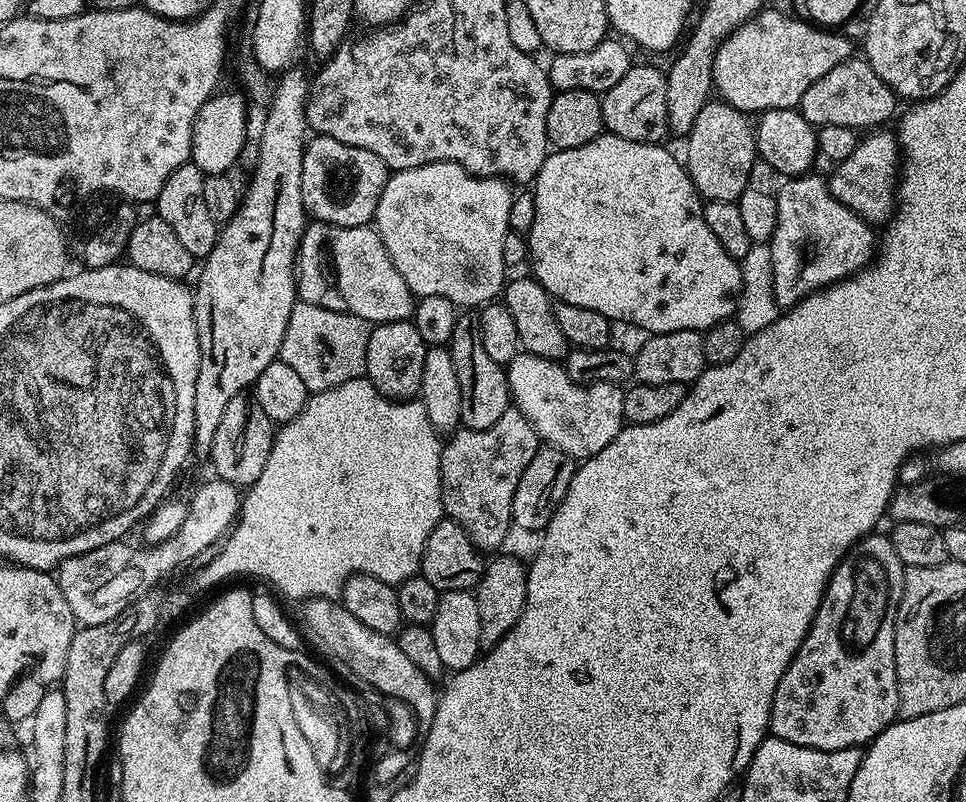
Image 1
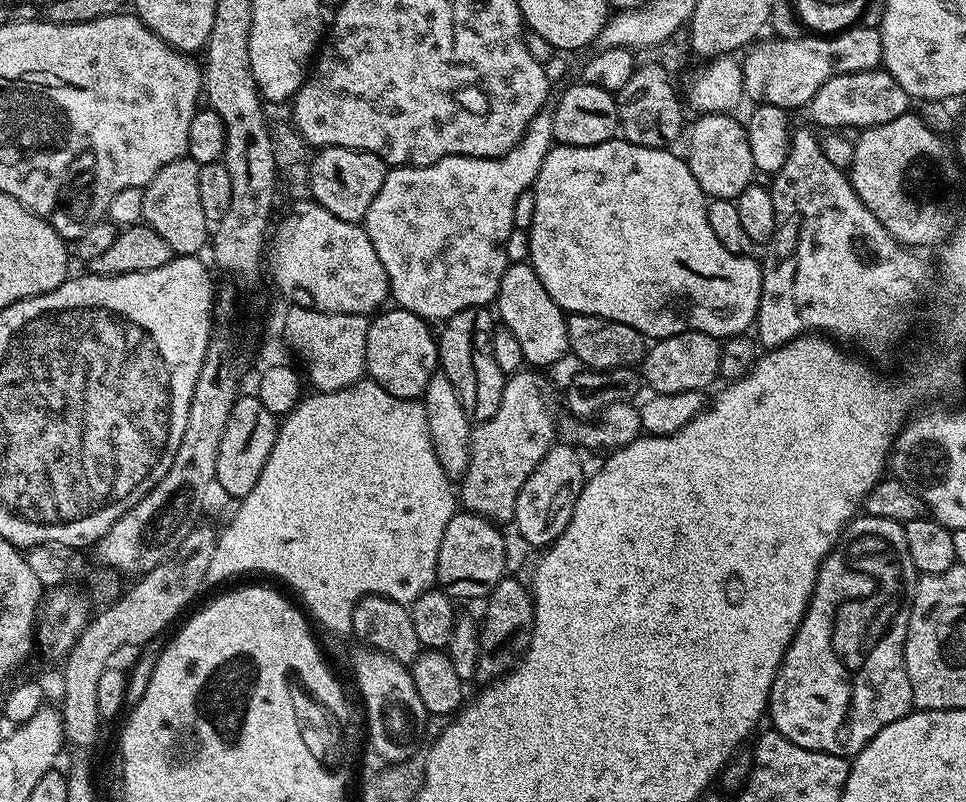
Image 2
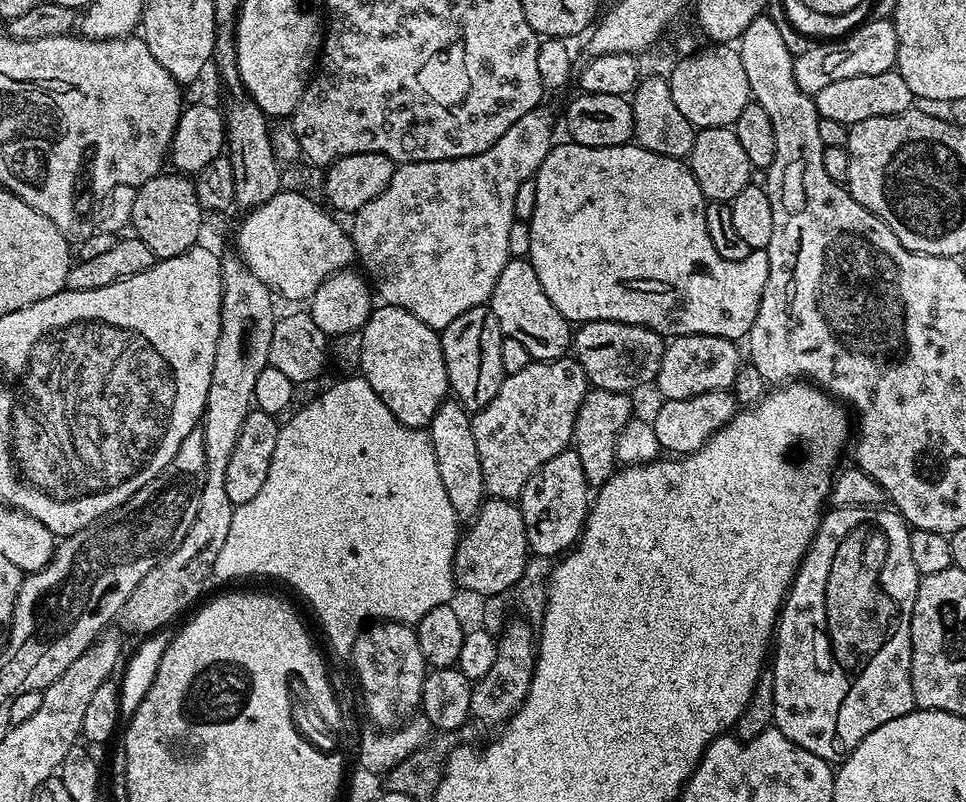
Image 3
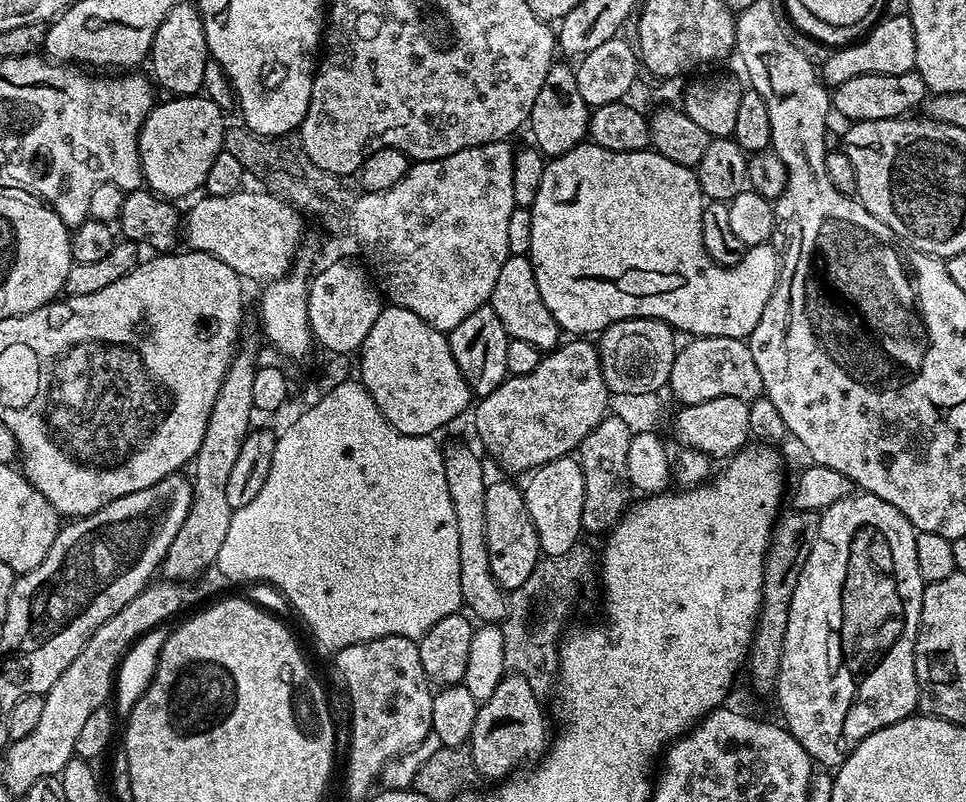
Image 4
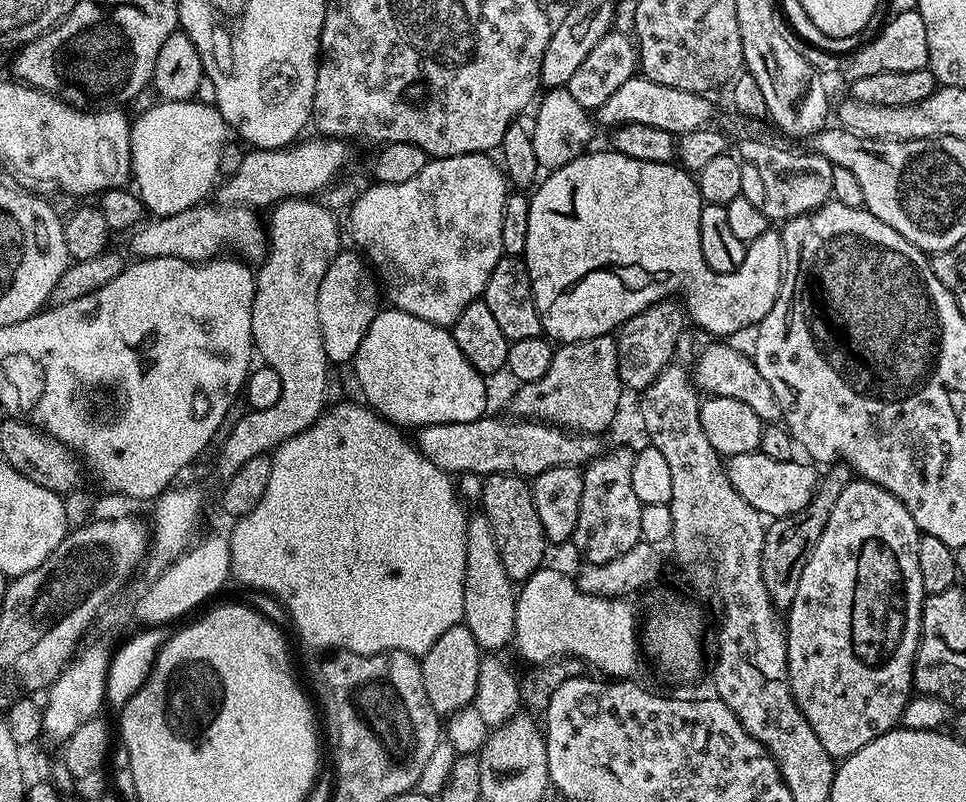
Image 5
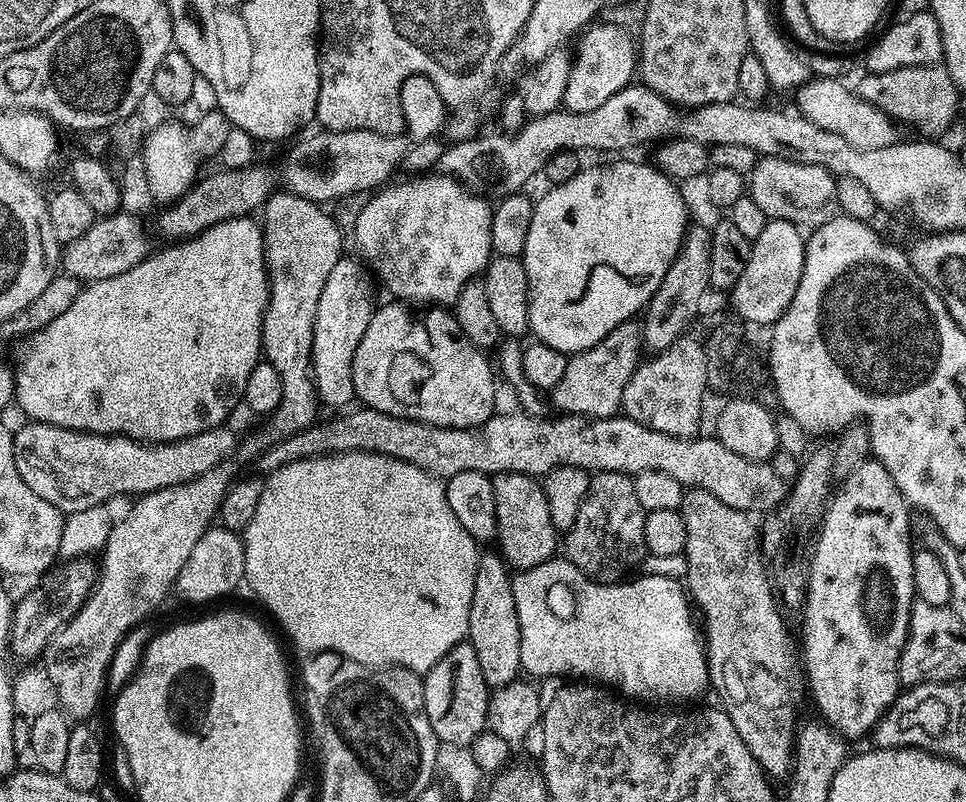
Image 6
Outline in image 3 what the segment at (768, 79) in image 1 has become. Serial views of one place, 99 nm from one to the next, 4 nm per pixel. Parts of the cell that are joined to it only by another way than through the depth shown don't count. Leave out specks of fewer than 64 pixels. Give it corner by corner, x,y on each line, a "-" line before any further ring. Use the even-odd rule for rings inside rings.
891,19
868,21
859,28
853,27
850,32
827,42
816,42
813,48
794,59
794,78
802,91
815,94
830,86
830,82
838,82
842,78
858,78
858,74
882,74
891,72
896,67
898,54
898,34
894,30

